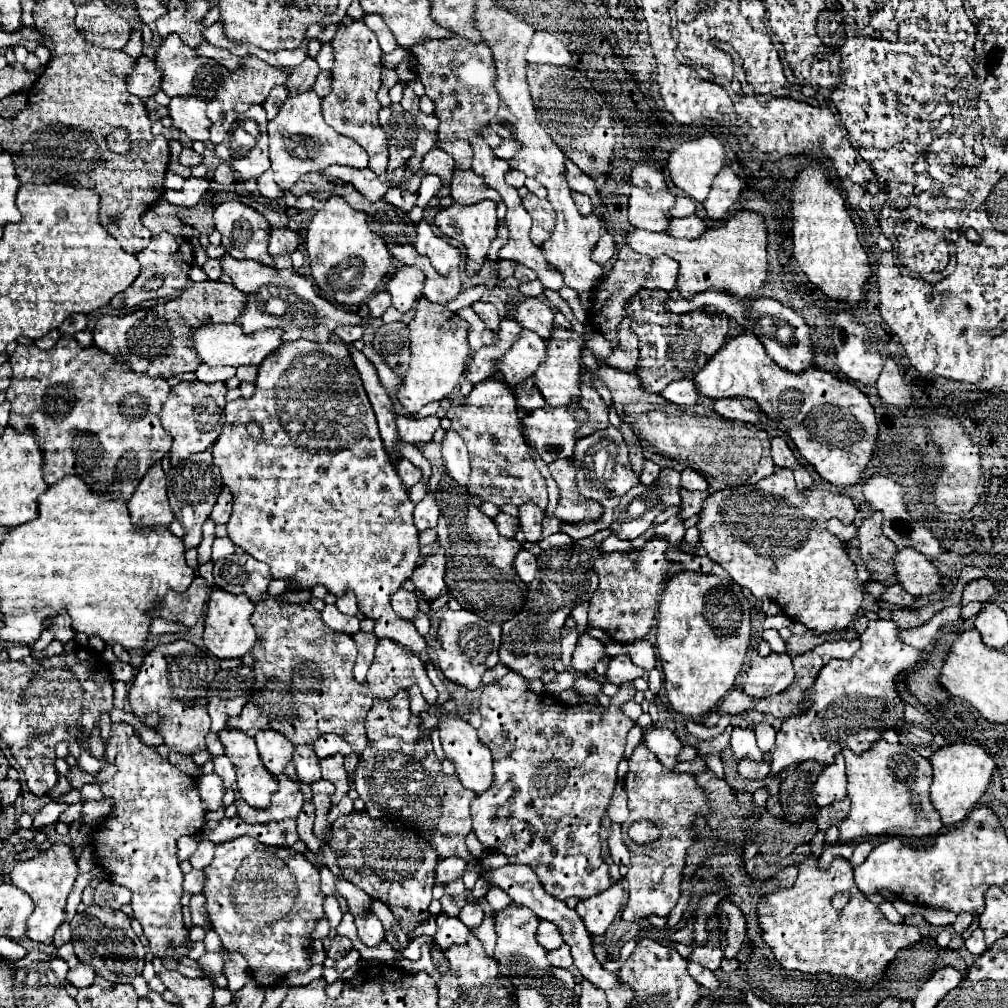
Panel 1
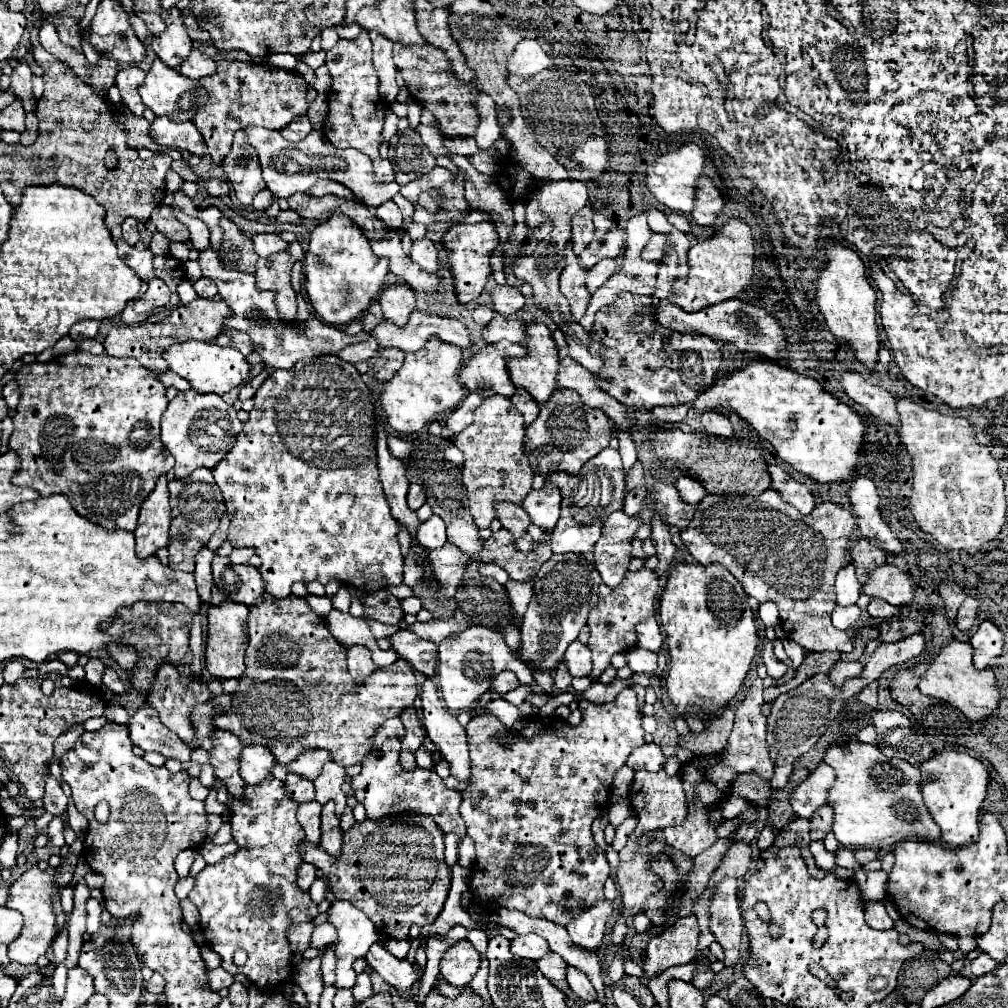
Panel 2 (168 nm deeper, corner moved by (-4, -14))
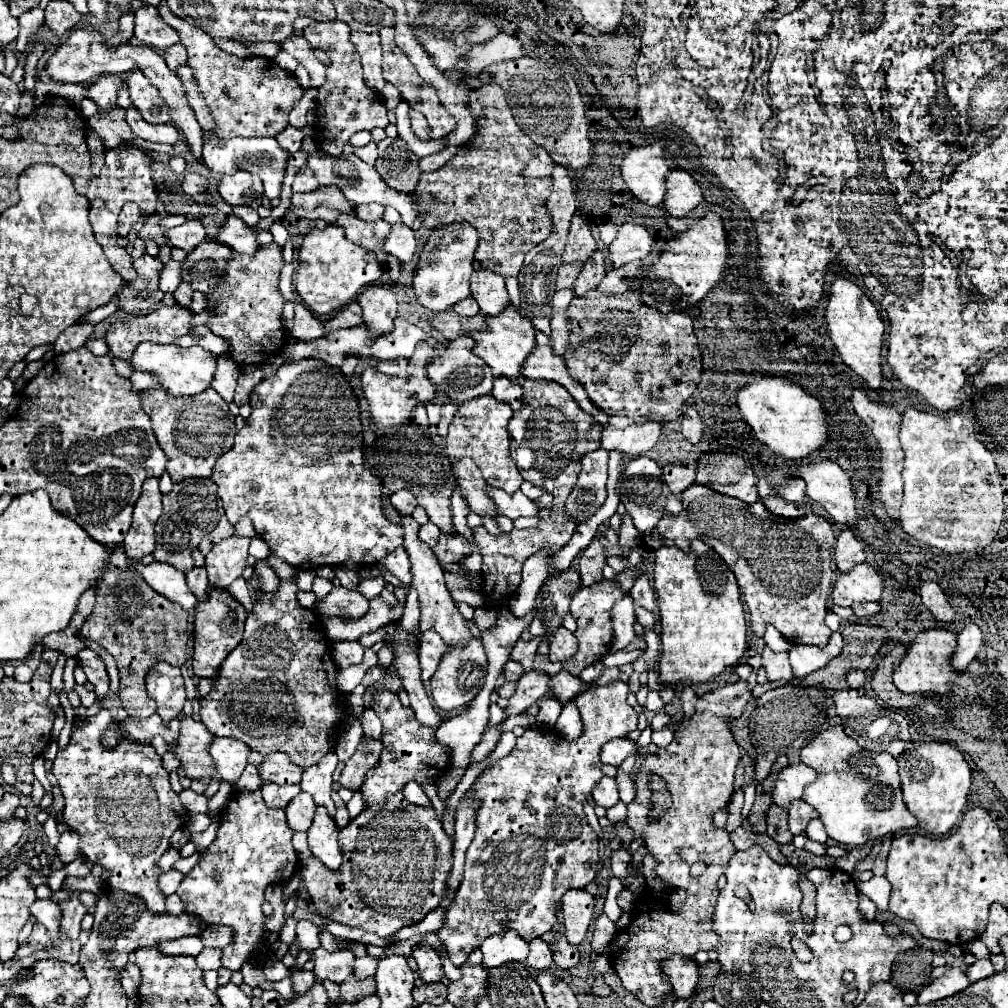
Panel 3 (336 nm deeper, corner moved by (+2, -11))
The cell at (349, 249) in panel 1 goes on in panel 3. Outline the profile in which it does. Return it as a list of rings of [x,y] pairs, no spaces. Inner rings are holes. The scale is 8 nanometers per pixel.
[[[326,225],[324,229],[312,229],[300,247],[298,253],[298,271],[296,271],[296,293],[300,299],[318,315],[328,315],[336,309],[342,309],[364,289],[364,285],[374,283],[382,277],[382,265],[378,263],[372,251],[350,243],[344,237],[344,229],[338,225]]]

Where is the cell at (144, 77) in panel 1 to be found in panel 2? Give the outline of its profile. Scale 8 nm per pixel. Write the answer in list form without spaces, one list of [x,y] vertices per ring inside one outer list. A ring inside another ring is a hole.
[[[126,66],[122,70],[118,70],[116,74],[116,86],[120,90],[120,102],[134,114],[134,116],[142,116],[144,112],[144,104],[140,100],[140,94],[138,94],[138,86],[144,78],[144,72],[138,68],[138,66]]]

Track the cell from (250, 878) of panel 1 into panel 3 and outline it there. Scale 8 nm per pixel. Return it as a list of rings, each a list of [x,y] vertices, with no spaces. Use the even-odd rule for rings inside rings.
[[[260,789],[236,791],[234,797],[230,799],[230,803],[226,805],[226,809],[222,811],[218,837],[206,849],[206,853],[202,855],[198,865],[184,877],[180,891],[176,891],[180,895],[180,899],[184,901],[186,911],[200,917],[206,925],[228,925],[234,929],[232,943],[222,949],[222,967],[226,967],[230,971],[240,971],[244,963],[250,963],[254,949],[258,945],[262,945],[262,941],[264,941],[264,931],[266,931],[266,927],[264,927],[266,915],[262,913],[264,889],[268,887],[268,883],[286,883],[296,871],[298,855],[292,847],[292,835],[294,835],[294,831],[286,823],[284,809],[270,809],[262,799]]]

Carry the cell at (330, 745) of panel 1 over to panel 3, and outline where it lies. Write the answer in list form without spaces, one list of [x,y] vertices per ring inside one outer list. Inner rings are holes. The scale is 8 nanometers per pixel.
[[[272,753],[264,759],[260,767],[260,777],[264,783],[278,783],[278,785],[292,785],[300,783],[302,767],[292,763],[292,759],[284,753]]]

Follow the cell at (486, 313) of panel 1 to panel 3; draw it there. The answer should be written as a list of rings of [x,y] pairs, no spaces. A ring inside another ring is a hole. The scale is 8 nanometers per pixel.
[[[468,297],[468,299],[464,299],[464,301],[460,301],[460,303],[456,303],[456,307],[454,307],[454,311],[456,311],[458,315],[462,315],[462,317],[474,317],[476,313],[480,313],[480,307],[478,307],[478,303],[476,303],[476,299],[472,299],[472,297]]]

